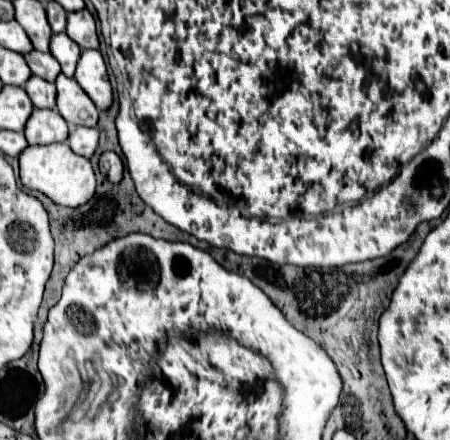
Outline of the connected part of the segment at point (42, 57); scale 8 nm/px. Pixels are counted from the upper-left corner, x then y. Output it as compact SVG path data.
M34 50L32 54L26 54L24 58L26 58L30 70L48 82L54 82L56 76L60 74L60 64L52 54L40 54L38 50Z

